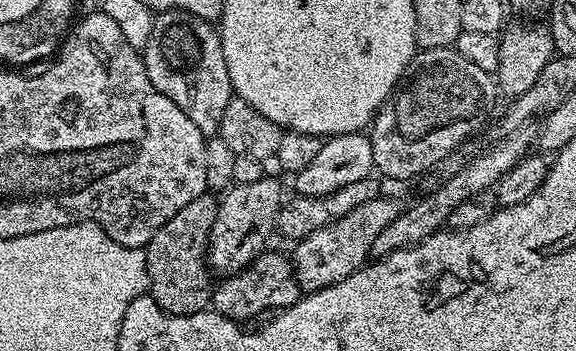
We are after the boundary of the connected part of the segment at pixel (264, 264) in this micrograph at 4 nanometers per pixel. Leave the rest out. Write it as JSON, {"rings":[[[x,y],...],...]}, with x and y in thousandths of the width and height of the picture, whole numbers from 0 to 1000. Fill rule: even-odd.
{"rings":[[[464,715],[453,721],[443,744],[384,792],[385,801],[370,815],[368,880],[370,889],[389,897],[396,909],[415,920],[427,920],[432,903],[446,892],[462,892],[467,880],[488,886],[500,880],[517,860],[521,826],[517,801],[510,789],[510,749],[502,729],[490,721]]]}

